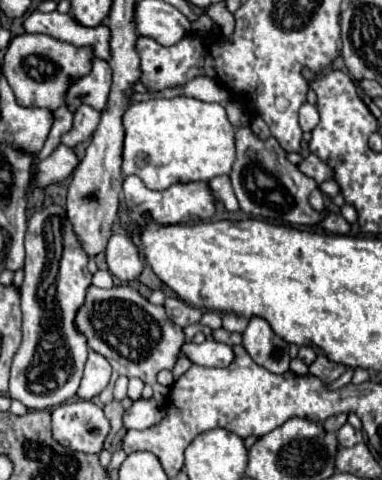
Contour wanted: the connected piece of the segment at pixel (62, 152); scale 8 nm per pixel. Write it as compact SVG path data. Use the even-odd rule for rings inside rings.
M59 144L51 156L41 160L33 172L33 182L37 188L47 188L51 184L59 184L67 180L75 168L79 166L79 158L73 148Z

